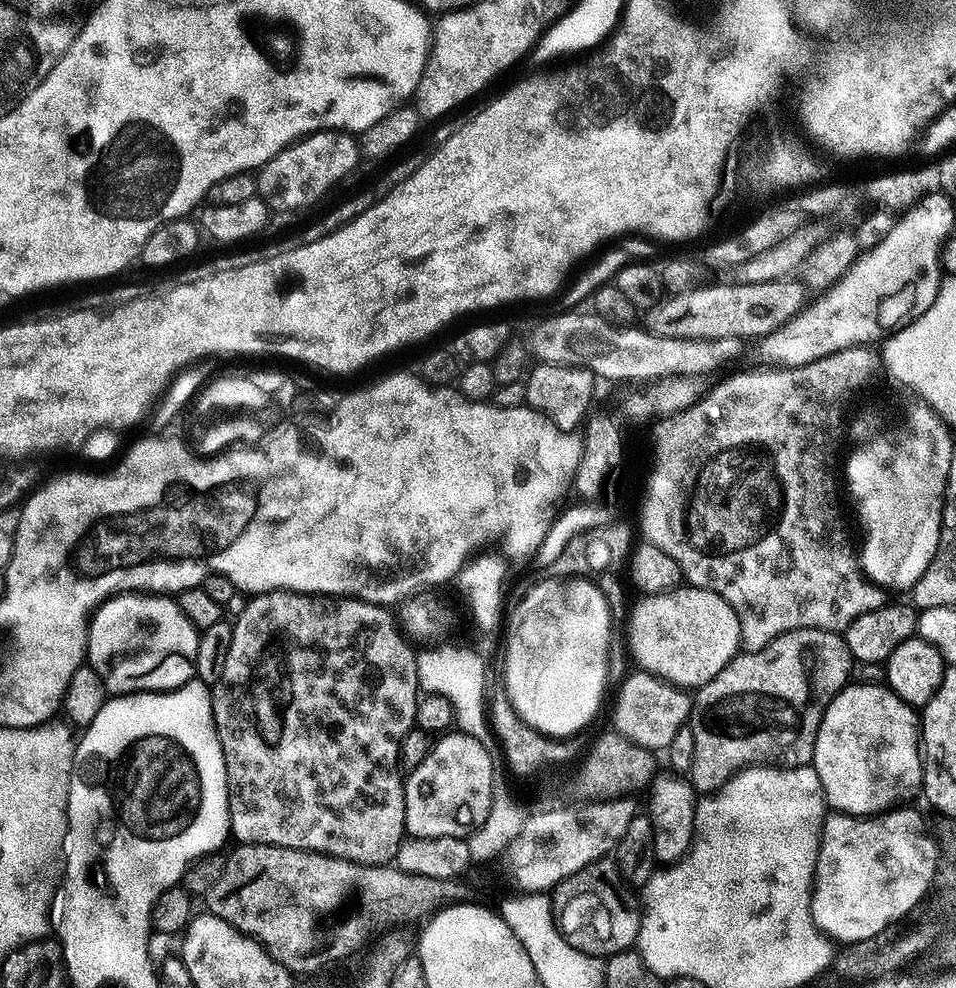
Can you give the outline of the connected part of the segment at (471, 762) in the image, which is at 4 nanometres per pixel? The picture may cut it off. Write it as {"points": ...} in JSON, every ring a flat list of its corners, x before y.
{"points":[[452,730,441,735,440,740,431,745,422,758,422,762,413,772,407,773,404,780,404,826,409,837,442,838,443,836,459,836,467,838,472,831,490,814,491,806,491,772,494,763,485,746,477,739]]}

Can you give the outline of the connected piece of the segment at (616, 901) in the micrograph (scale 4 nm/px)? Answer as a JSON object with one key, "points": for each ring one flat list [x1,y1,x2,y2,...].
{"points":[[615,859,596,860,590,866,570,874,570,878,566,878,556,885,551,893,552,914,556,918,556,927,566,938,566,942,570,942,570,946,591,956,607,958,616,952,629,951,640,939,640,918,642,915,641,901,638,899,637,893,635,896,632,892,635,892,633,885,629,884,620,873,620,866]]}

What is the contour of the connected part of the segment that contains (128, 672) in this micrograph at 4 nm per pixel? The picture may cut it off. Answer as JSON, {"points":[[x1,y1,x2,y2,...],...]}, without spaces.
{"points":[[121,594,104,601,88,621,87,663,104,680,109,694,127,696,130,692,171,692,196,674,200,632,182,614,179,603,164,594]]}

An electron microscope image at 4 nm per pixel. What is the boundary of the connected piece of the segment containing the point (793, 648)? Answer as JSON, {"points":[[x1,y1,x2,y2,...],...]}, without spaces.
{"points":[[817,628,790,630,757,652,741,651,710,682,695,689,690,727,694,734,694,762,690,783,697,793,718,792,733,775,753,766,803,768,811,765,814,742,830,702,848,687,854,661,839,632]]}

